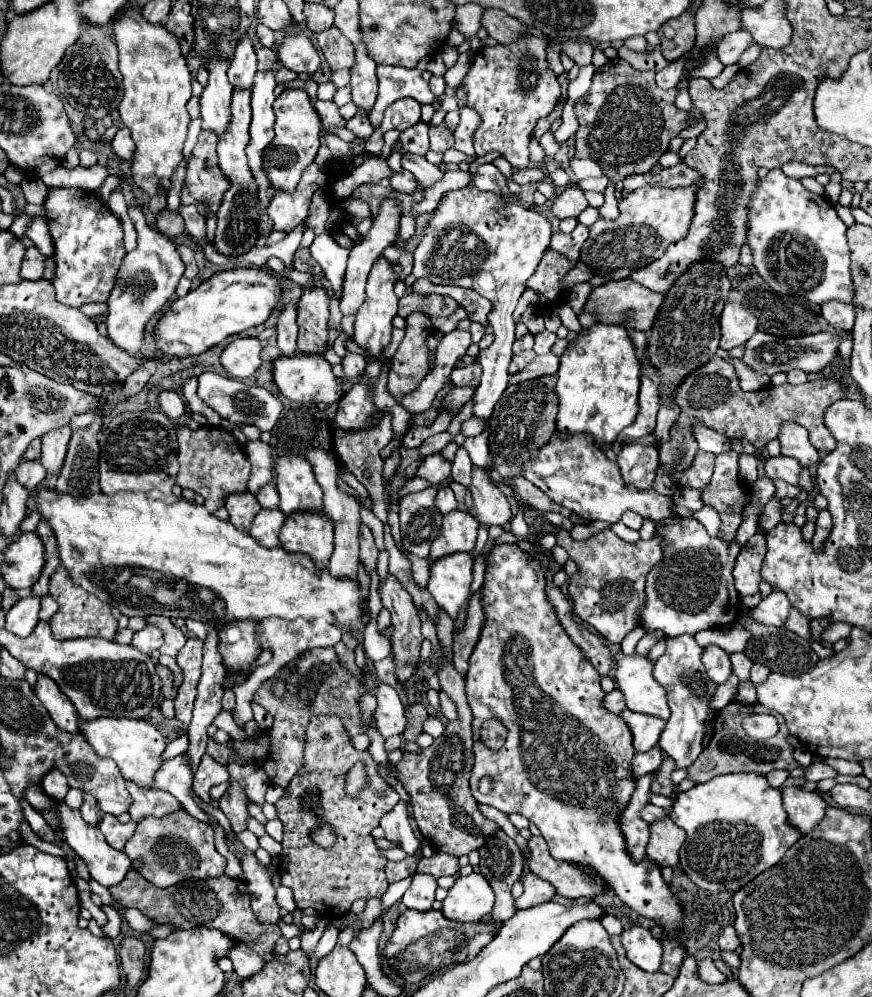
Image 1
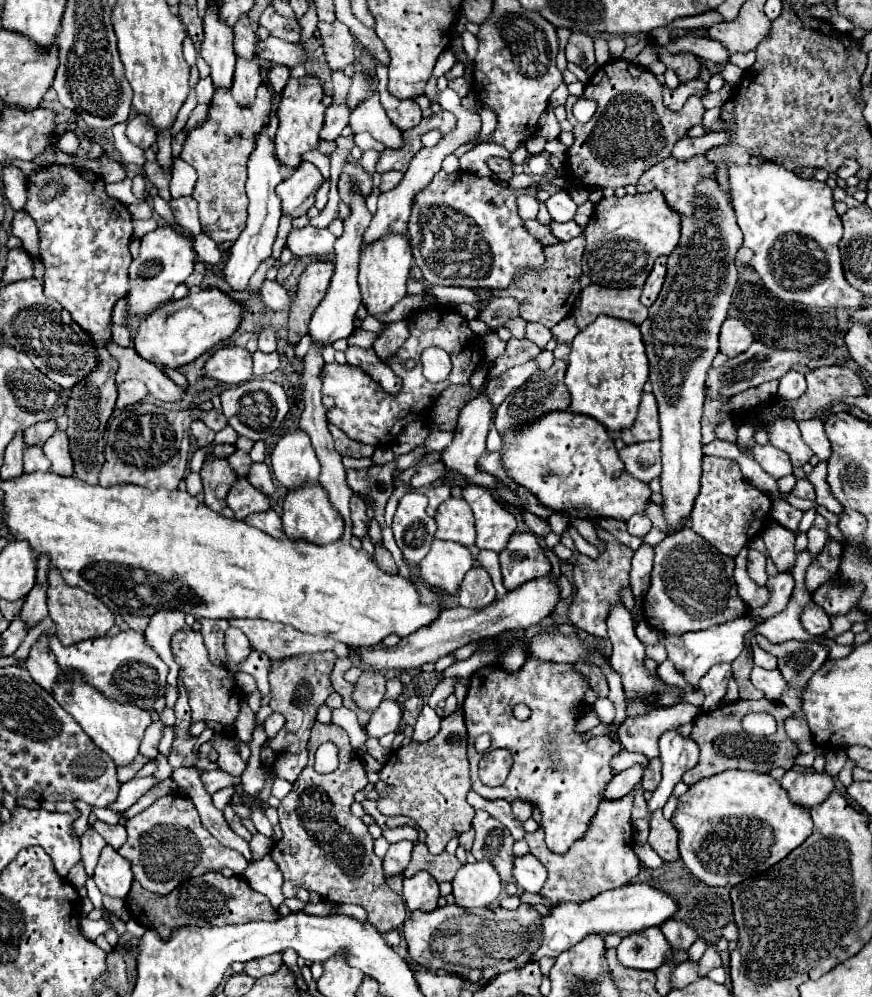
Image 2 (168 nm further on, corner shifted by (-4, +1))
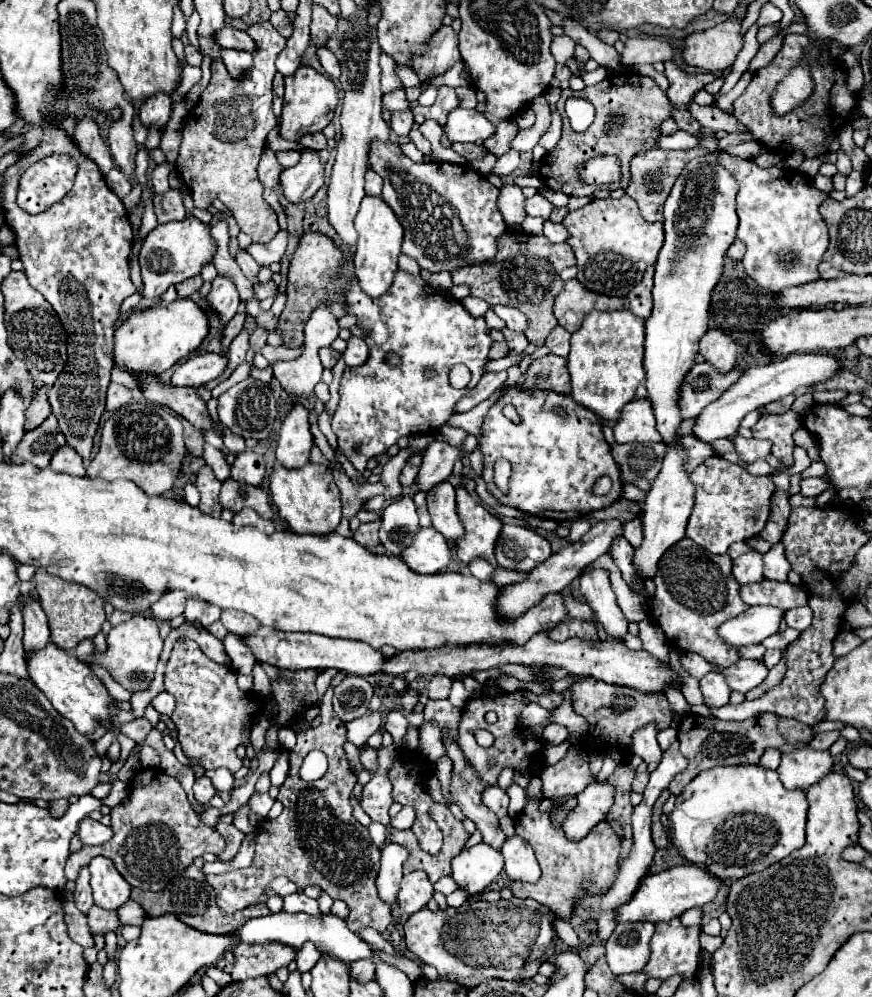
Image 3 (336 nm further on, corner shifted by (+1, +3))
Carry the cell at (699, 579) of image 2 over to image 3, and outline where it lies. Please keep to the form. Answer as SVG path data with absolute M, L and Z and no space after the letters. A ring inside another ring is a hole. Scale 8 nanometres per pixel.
M683 538L663 554L655 574L655 598L649 600L649 616L659 624L667 640L681 648L701 654L709 664L727 668L739 660L737 646L719 638L717 628L749 608L739 596L739 582L731 576L729 554L713 554Z

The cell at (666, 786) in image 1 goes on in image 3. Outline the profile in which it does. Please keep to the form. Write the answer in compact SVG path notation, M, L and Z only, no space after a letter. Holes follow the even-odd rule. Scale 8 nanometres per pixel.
M639 764L635 772L637 772L637 774L635 774L635 778L633 778L633 792L643 792L645 786L647 786L647 780L649 780L647 766L645 766L645 764Z

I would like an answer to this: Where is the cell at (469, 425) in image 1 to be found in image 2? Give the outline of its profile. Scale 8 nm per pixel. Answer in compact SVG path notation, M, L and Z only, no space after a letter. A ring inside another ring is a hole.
M432 432L424 446L426 446L426 452L432 452L432 450L444 450L448 446L448 442L454 440L454 432Z

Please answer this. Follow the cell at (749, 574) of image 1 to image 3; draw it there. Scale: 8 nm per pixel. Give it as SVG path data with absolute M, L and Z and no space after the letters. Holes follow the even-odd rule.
M749 550L747 554L733 560L733 576L739 584L751 584L763 580L763 560L761 554Z

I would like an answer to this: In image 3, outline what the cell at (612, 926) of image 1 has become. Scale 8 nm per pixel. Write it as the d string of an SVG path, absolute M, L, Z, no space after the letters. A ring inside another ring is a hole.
M593 944L593 946L589 946L587 950L581 950L581 958L587 962L589 968L591 968L603 954L605 954L605 952L603 952L603 944Z

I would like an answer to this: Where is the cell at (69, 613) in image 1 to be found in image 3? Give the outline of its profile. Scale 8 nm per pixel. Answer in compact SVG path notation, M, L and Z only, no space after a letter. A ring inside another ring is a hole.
M37 568L35 572L35 590L39 596L39 602L47 614L51 640L63 648L73 650L81 640L95 638L105 622L105 610L103 610L103 598L95 594L91 588L85 588L75 582L59 580L59 576L51 576L45 572L45 568Z

